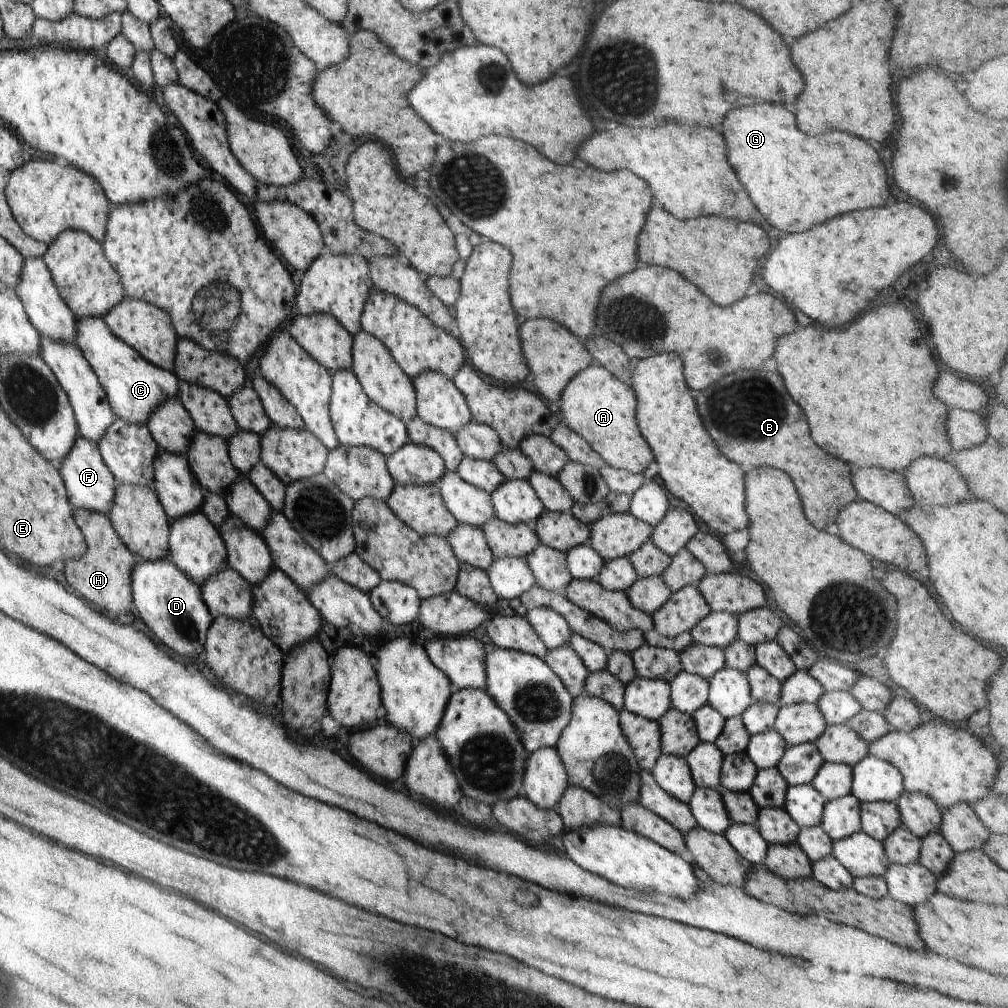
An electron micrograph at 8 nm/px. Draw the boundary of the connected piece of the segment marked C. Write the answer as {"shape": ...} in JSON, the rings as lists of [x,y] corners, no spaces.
{"shape":[[[82,317],[77,319],[75,342],[82,346],[82,352],[93,370],[98,370],[110,402],[114,402],[116,416],[129,423],[146,424],[153,410],[166,399],[176,397],[179,389],[178,377],[172,372],[158,368],[146,360],[134,347],[124,342],[109,329],[103,317]]]}

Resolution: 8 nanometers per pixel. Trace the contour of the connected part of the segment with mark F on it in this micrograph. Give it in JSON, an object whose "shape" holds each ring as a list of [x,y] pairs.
{"shape":[[[78,436],[72,452],[61,462],[62,478],[66,478],[66,490],[79,509],[98,511],[108,516],[116,497],[116,478],[102,458],[100,447],[92,440]]]}

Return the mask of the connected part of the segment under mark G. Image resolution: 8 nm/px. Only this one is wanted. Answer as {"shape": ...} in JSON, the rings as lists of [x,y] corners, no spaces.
{"shape":[[[758,104],[732,110],[722,122],[722,136],[728,146],[728,162],[738,174],[760,214],[782,232],[806,232],[844,212],[884,206],[888,198],[886,170],[876,150],[862,138],[844,132],[826,132],[824,136],[806,136],[796,128],[794,114],[776,104]]]}

